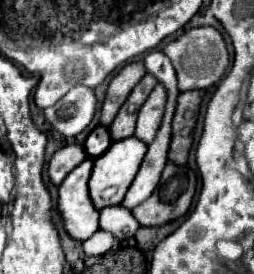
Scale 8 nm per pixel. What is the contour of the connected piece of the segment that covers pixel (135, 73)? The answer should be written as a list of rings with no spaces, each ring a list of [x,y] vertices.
[[[142,61],[128,63],[126,67],[122,67],[114,75],[114,79],[110,81],[110,85],[106,89],[106,97],[104,97],[104,103],[102,103],[100,125],[110,125],[114,121],[114,115],[118,113],[118,109],[122,107],[122,103],[126,101],[130,91],[136,87],[136,83],[144,75],[146,75],[146,71],[142,71]]]

